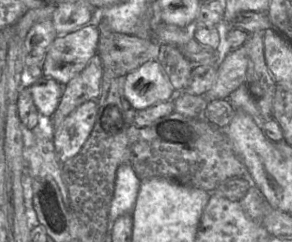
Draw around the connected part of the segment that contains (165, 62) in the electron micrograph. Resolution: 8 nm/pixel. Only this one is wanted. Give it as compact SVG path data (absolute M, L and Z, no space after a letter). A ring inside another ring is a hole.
M169 44L158 45L157 60L175 92L185 91L194 64L184 57L180 48Z

